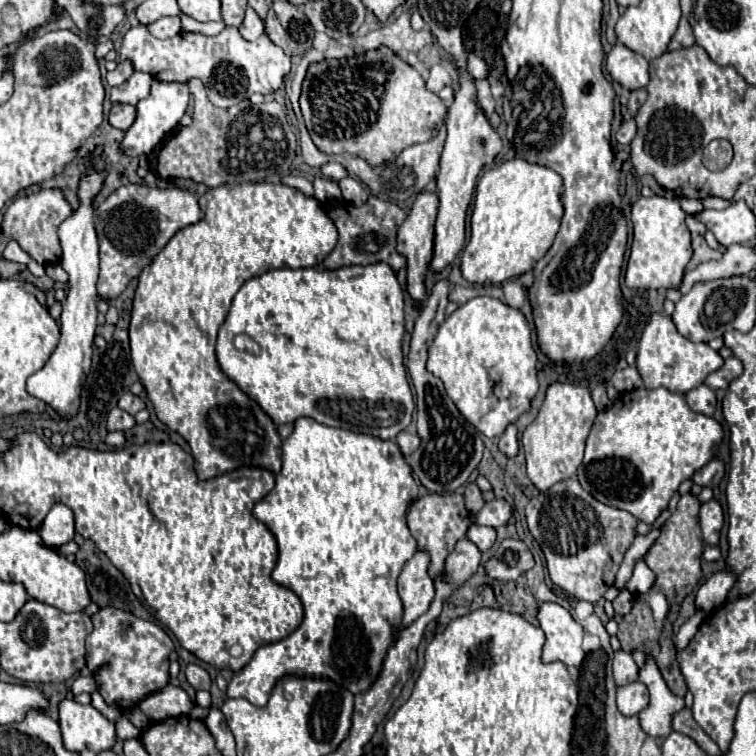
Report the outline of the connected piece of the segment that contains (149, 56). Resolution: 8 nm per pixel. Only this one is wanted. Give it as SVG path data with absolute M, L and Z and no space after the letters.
M135 25L125 33L119 55L121 61L131 61L133 69L145 71L159 81L187 83L191 77L201 79L215 107L237 105L243 95L275 93L291 69L289 57L267 35L257 41L245 41L237 27L225 27L215 37L181 31L171 39L155 39L145 25Z

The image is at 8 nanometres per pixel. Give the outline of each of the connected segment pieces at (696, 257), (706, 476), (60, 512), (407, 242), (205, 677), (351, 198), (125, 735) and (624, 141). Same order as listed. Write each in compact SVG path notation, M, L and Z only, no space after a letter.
M695 235L693 237L691 249L693 249L693 257L691 257L687 269L695 269L699 263L705 263L705 261L711 261L711 259L719 259L721 257L721 253L715 251L715 249L711 249L701 235Z
M713 459L713 461L709 461L703 469L699 469L699 471L693 475L691 481L693 481L695 485L699 485L699 487L715 487L715 485L721 481L723 475L725 475L723 463L717 461L717 459Z
M63 503L53 505L53 509L47 513L43 525L39 527L39 535L45 541L45 545L53 547L53 549L59 549L61 545L69 543L75 537L73 511Z
M421 191L407 215L407 219L403 221L399 233L397 233L397 251L401 255L407 257L407 289L411 293L411 297L415 301L421 301L425 297L425 285L423 285L423 277L425 271L429 267L429 261L433 257L433 225L435 225L435 215L437 215L437 207L439 207L439 197L437 193L431 191Z
M193 663L187 665L185 667L185 677L187 677L187 681L189 681L189 685L193 689L205 689L205 691L209 691L209 687L211 687L209 673L203 667L199 667L199 665L193 665Z
M353 177L341 179L341 181L339 181L339 187L341 187L341 191L343 191L345 201L349 201L351 205L363 205L363 203L367 201L367 197L369 197L369 193L367 193L367 189L363 187L363 183L357 181L357 179L353 179Z
M125 715L115 723L115 727L117 737L121 740L130 739L132 737L139 738L141 735L141 730L135 727Z
M627 119L627 121L623 121L623 125L621 125L621 129L617 131L617 135L615 135L615 139L621 143L621 145L629 145L631 141L633 141L633 137L635 137L635 119Z

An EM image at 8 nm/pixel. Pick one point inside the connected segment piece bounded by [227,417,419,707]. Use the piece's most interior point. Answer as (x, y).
(337, 510)

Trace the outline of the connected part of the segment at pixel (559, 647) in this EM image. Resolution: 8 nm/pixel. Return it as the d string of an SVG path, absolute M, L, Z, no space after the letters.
M541 603L539 605L539 623L541 629L545 631L545 647L543 647L543 661L563 661L567 667L579 667L583 663L583 649L581 649L581 641L583 641L583 627L571 617L571 613L557 605L557 603Z

